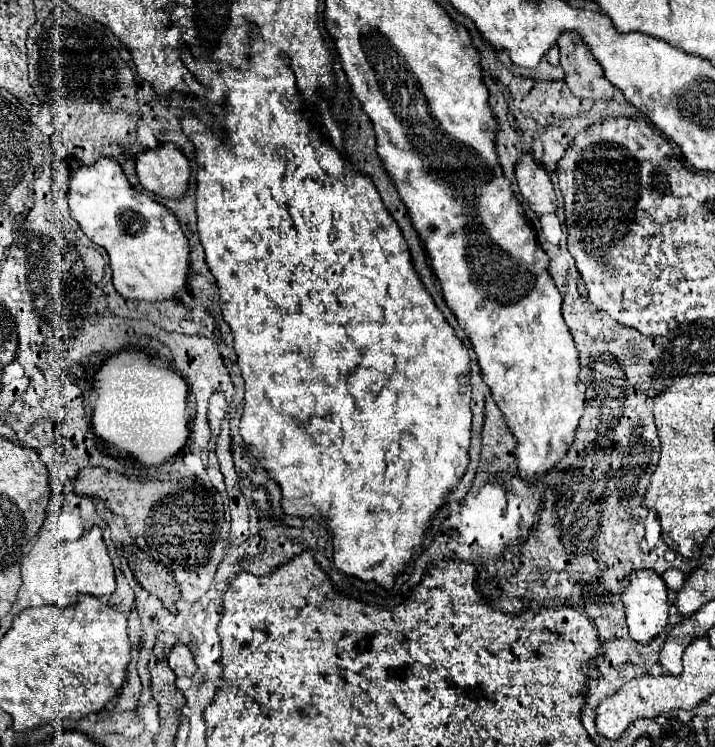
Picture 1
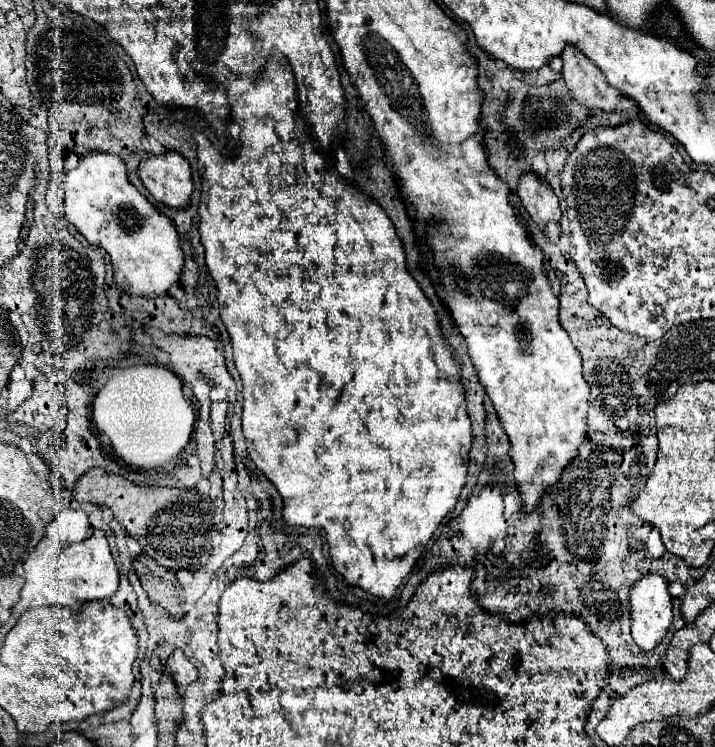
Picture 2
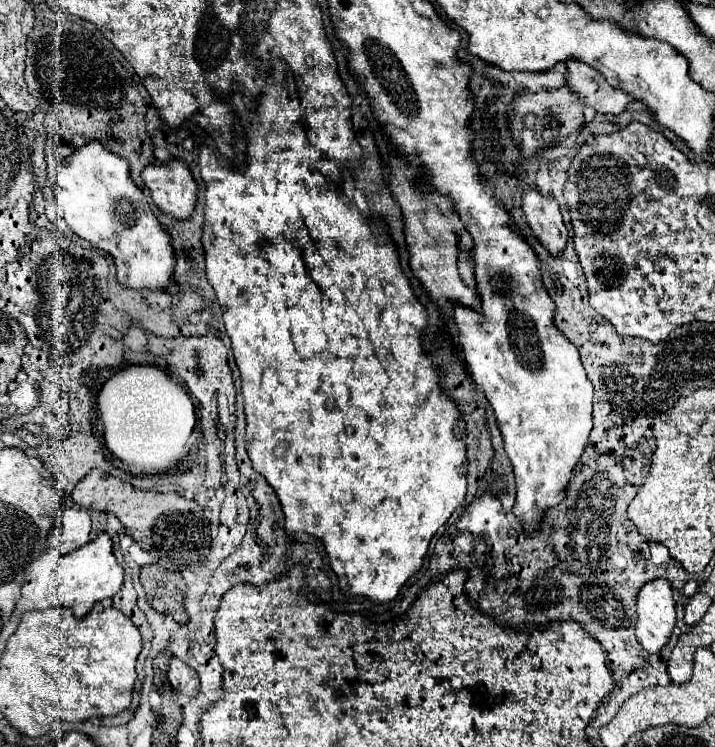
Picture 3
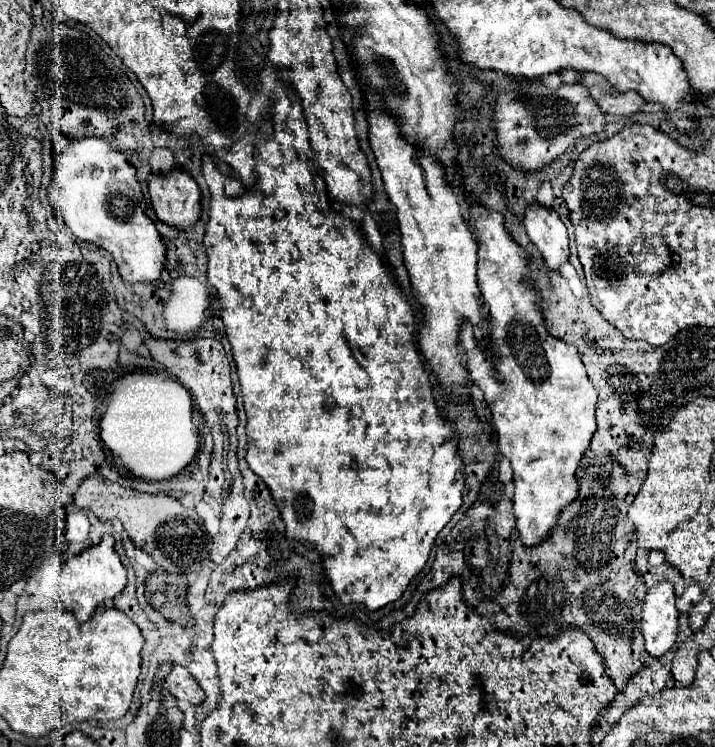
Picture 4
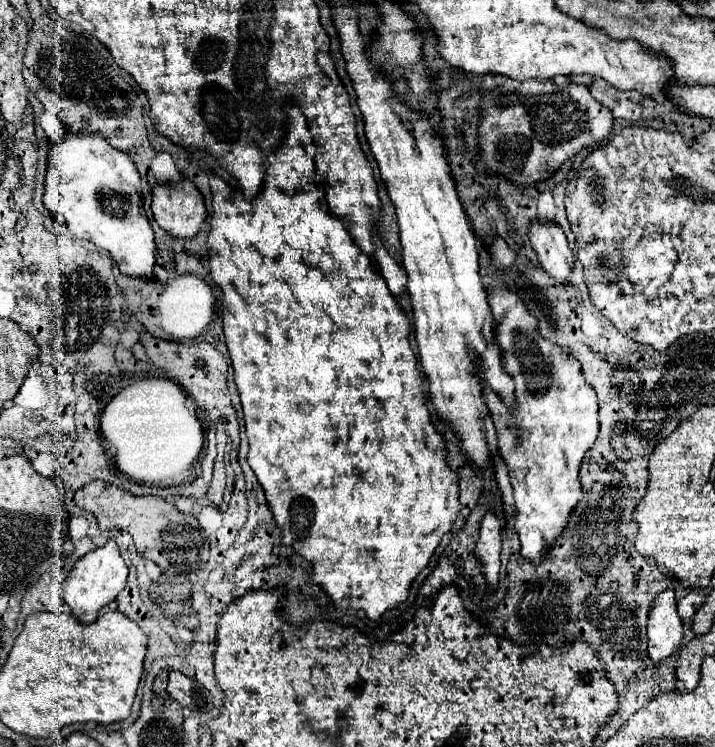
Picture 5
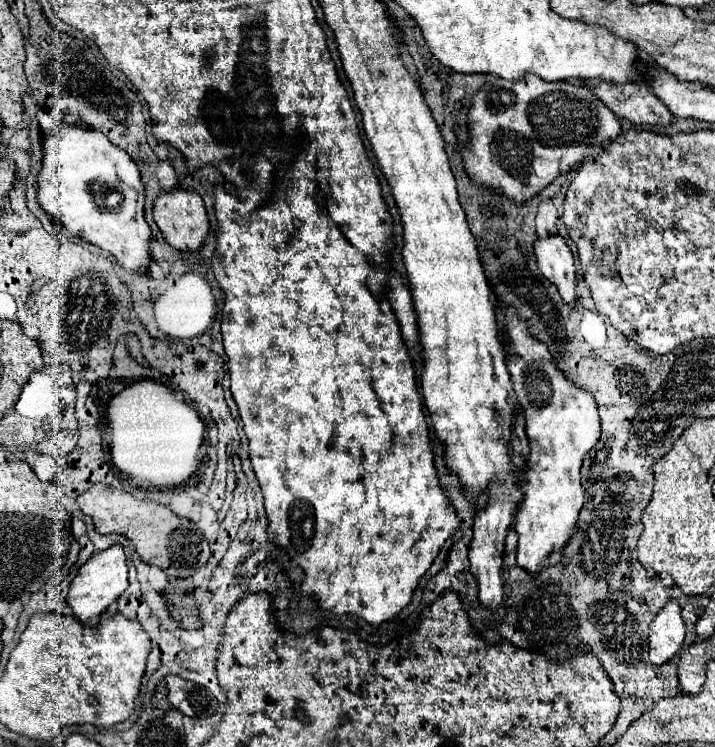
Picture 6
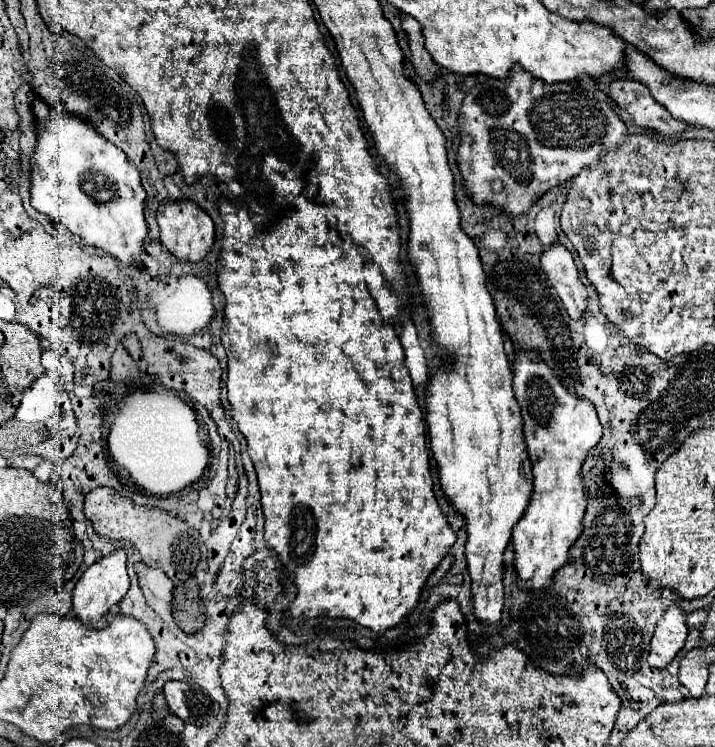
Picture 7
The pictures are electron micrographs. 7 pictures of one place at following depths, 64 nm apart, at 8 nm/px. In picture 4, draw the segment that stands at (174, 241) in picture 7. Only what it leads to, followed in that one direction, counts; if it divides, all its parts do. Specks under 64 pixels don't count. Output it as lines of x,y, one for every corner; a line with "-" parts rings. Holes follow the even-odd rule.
176,168
166,176
148,178
156,218
178,230
190,230
200,220
200,188
194,178

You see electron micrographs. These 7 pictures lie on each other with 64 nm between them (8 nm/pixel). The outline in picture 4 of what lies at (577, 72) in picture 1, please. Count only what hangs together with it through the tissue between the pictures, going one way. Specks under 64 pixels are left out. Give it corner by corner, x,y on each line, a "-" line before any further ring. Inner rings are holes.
584,72
580,84
590,90
590,96
598,102
598,106
606,114
634,116
646,104
644,98
636,96
636,92
620,92
620,90
612,88
612,84
608,84
608,80
604,76
600,76
600,74

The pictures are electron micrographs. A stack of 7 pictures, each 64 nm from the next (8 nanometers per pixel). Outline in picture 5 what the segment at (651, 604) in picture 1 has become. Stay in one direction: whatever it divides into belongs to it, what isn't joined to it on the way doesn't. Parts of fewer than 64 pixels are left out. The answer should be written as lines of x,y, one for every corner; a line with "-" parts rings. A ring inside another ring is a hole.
664,590
648,616
648,656
660,662
676,652
682,642
682,620
676,612
674,590

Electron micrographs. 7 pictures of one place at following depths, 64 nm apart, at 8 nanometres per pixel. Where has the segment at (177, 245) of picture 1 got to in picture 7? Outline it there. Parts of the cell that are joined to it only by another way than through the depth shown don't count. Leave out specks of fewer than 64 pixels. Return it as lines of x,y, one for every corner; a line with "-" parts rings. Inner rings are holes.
54,108
50,110
48,120
36,122
36,146
30,158
30,202
38,212
66,226
72,234
80,236
84,244
112,254
122,264
132,264
132,256
142,250
144,238
148,234
144,220
144,198
146,192
140,184
138,170
130,164
126,154
102,138
94,126
72,118
72,114
64,110
58,112

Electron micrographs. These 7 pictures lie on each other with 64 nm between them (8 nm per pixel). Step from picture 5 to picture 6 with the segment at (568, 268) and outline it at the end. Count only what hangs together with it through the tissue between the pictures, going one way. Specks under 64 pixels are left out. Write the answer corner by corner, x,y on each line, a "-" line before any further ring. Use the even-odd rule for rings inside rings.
550,236
550,238
538,238
536,244
536,258
538,258
538,268
546,280
550,280
562,300
566,304
576,306
578,296
576,296
576,266
574,266
574,256
570,248
566,246
566,240
562,236

